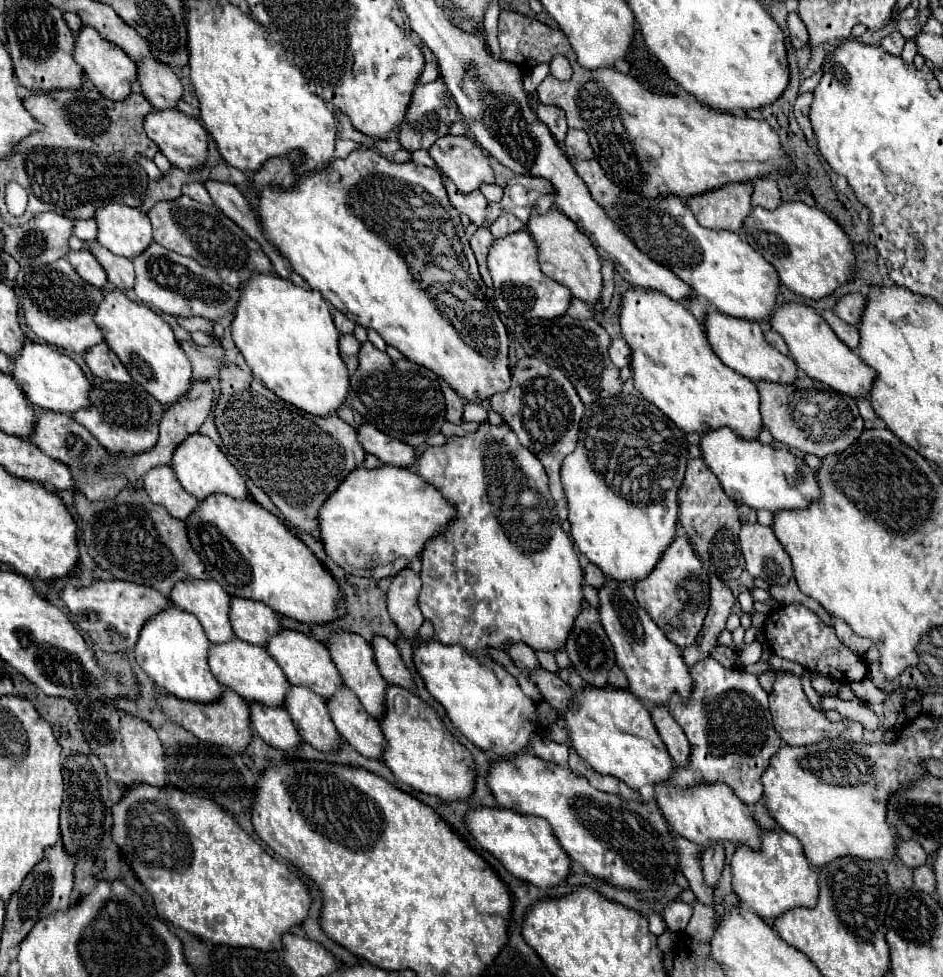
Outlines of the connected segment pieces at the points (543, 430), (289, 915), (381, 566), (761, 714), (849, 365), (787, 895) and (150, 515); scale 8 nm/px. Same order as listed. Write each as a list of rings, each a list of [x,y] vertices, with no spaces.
[[[521,358],[517,368],[513,368],[511,372],[511,388],[503,394],[495,394],[491,398],[491,406],[503,416],[507,426],[517,434],[519,442],[541,460],[549,476],[551,496],[555,500],[565,500],[559,474],[565,456],[571,454],[577,446],[579,424],[583,418],[583,402],[579,400],[573,384],[563,376],[561,370],[551,368],[537,358]]]
[[[139,784],[139,786],[133,786],[133,788],[127,788],[123,800],[117,804],[117,808],[113,808],[113,840],[119,844],[121,848],[121,854],[123,858],[131,864],[133,872],[137,874],[137,878],[141,880],[141,884],[151,890],[153,894],[153,900],[155,900],[155,908],[157,908],[157,914],[167,918],[173,926],[177,928],[183,928],[207,942],[213,942],[213,944],[223,944],[223,946],[231,946],[231,948],[257,948],[257,950],[281,950],[283,948],[283,934],[289,932],[293,926],[299,926],[307,914],[309,914],[309,908],[311,908],[311,896],[309,896],[309,890],[307,890],[307,884],[297,876],[293,874],[283,862],[277,862],[273,856],[269,856],[239,824],[237,820],[227,814],[223,808],[217,808],[217,804],[213,804],[213,800],[207,800],[207,798],[199,798],[199,796],[193,796],[193,794],[187,794],[187,792],[181,792],[177,788],[171,788],[171,786],[165,786],[165,788],[155,788],[155,786],[147,786],[147,784]]]
[[[381,466],[375,470],[357,468],[343,482],[341,488],[323,504],[319,512],[321,542],[329,558],[339,564],[347,574],[381,580],[385,576],[397,576],[415,558],[421,556],[427,542],[443,532],[443,528],[457,518],[457,510],[443,498],[443,494],[415,472],[399,466]]]
[[[715,658],[697,662],[691,668],[691,676],[695,680],[695,690],[689,704],[681,704],[679,696],[673,696],[669,702],[669,712],[683,728],[693,748],[689,768],[677,768],[671,782],[677,788],[715,782],[727,784],[737,798],[753,806],[763,796],[761,774],[781,746],[781,738],[773,728],[767,692],[761,688],[757,674],[741,668],[723,668]]]
[[[779,304],[775,308],[775,316],[771,316],[771,328],[777,330],[787,346],[789,354],[795,358],[797,366],[813,380],[827,384],[829,388],[843,392],[855,400],[869,398],[869,392],[873,388],[875,370],[867,366],[845,342],[837,338],[837,334],[829,328],[829,324],[821,318],[819,312],[805,304]]]
[[[783,830],[763,832],[761,850],[755,852],[747,846],[735,850],[733,868],[733,892],[739,900],[759,916],[777,918],[797,906],[813,908],[819,896],[819,870],[815,870],[805,858],[801,842]]]
[[[125,490],[113,500],[103,500],[103,502],[89,502],[85,496],[75,494],[75,508],[83,520],[83,542],[89,554],[95,558],[95,562],[103,570],[113,572],[115,578],[153,586],[165,592],[165,596],[169,596],[173,586],[185,578],[205,578],[205,580],[209,578],[205,564],[201,562],[201,558],[195,554],[195,550],[189,544],[185,522],[169,516],[165,508],[153,504],[145,490]]]

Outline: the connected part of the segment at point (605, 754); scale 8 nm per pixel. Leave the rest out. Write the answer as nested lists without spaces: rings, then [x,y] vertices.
[[[591,688],[577,692],[577,706],[565,714],[571,748],[599,774],[611,774],[629,788],[667,782],[675,770],[671,756],[653,724],[651,712],[631,692],[615,688]]]

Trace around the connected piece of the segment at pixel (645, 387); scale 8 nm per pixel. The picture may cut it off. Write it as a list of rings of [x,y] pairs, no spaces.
[[[627,290],[621,308],[621,334],[633,352],[635,388],[681,430],[707,434],[709,430],[731,428],[743,440],[759,438],[763,420],[755,382],[733,372],[715,356],[705,326],[681,302],[653,290]]]

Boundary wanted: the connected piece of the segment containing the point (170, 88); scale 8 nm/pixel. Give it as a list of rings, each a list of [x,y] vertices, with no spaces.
[[[145,60],[145,64],[139,66],[139,84],[145,98],[159,110],[175,110],[177,102],[183,98],[183,86],[179,78],[169,66],[155,60]]]

